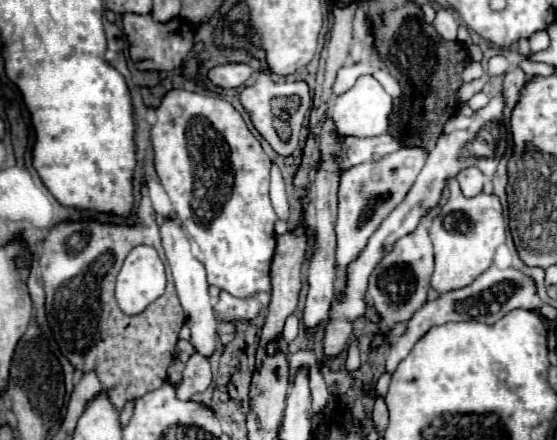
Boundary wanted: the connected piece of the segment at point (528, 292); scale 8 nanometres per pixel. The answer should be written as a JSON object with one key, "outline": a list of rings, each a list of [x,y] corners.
{"outline":[[[491,267],[487,269],[481,277],[477,277],[471,285],[457,289],[457,291],[449,291],[445,295],[439,295],[435,301],[427,301],[407,323],[407,333],[403,337],[397,339],[395,345],[391,345],[389,355],[385,359],[385,371],[391,375],[399,361],[409,355],[409,351],[413,349],[413,345],[435,325],[443,325],[449,321],[483,321],[483,323],[495,323],[499,321],[505,313],[509,313],[511,309],[539,309],[541,307],[541,299],[537,297],[537,289],[535,283],[525,277],[521,271],[517,269],[497,269]]]}

